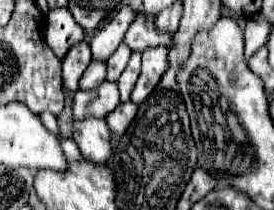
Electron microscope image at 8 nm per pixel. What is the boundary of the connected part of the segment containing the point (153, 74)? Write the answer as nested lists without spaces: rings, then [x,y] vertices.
[[[148,47],[144,53],[142,53],[142,71],[140,71],[140,77],[134,85],[134,91],[132,91],[132,97],[130,101],[140,105],[156,87],[156,83],[160,81],[160,75],[164,75],[164,71],[168,69],[168,63],[166,63],[166,47]]]

